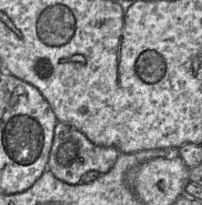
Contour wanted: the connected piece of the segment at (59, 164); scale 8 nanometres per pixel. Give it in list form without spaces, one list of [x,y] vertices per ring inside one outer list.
[[[57,122],[47,162],[47,170],[57,179],[70,185],[76,185],[80,184],[83,176],[90,171],[96,171],[100,174],[107,173],[114,166],[119,154],[120,152],[116,148],[96,146],[80,131],[67,124]]]

